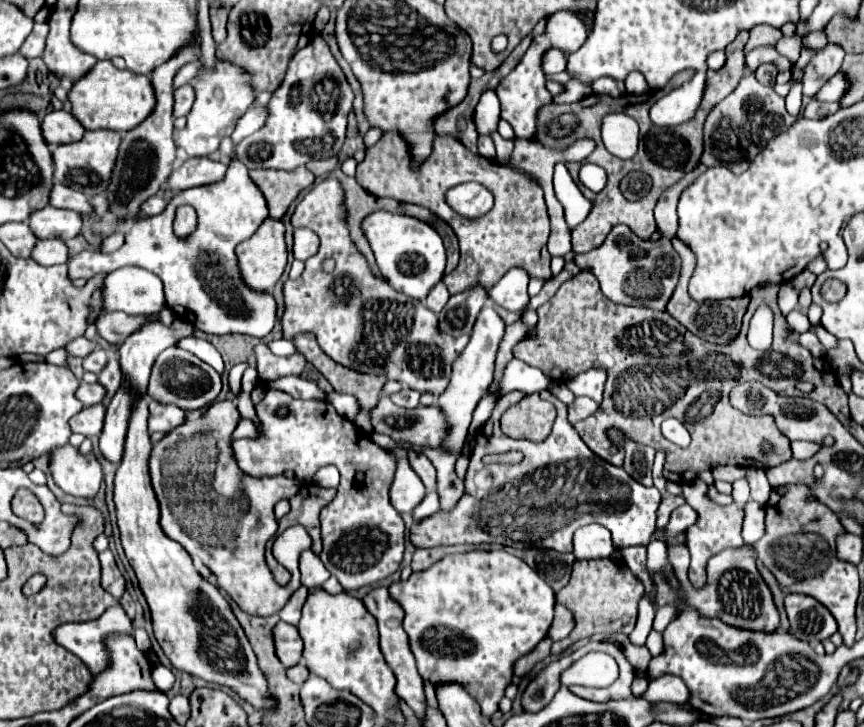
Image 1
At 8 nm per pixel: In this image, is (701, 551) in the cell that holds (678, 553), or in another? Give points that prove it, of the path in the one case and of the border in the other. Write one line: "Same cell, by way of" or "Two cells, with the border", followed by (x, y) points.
Two cells, with the border (685, 543), (689, 550), (690, 559), (687, 577), (697, 591), (701, 591), (706, 585), (706, 564), (712, 556), (723, 552), (725, 549), (741, 549)

